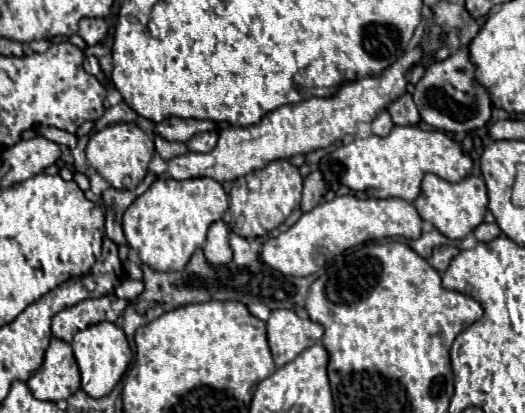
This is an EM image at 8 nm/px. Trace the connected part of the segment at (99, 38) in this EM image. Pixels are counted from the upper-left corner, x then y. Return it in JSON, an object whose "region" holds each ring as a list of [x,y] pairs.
{"region":[[[100,18],[100,20],[82,20],[80,22],[80,30],[78,30],[78,36],[88,44],[88,46],[94,46],[94,44],[102,44],[108,36],[108,24]]]}

